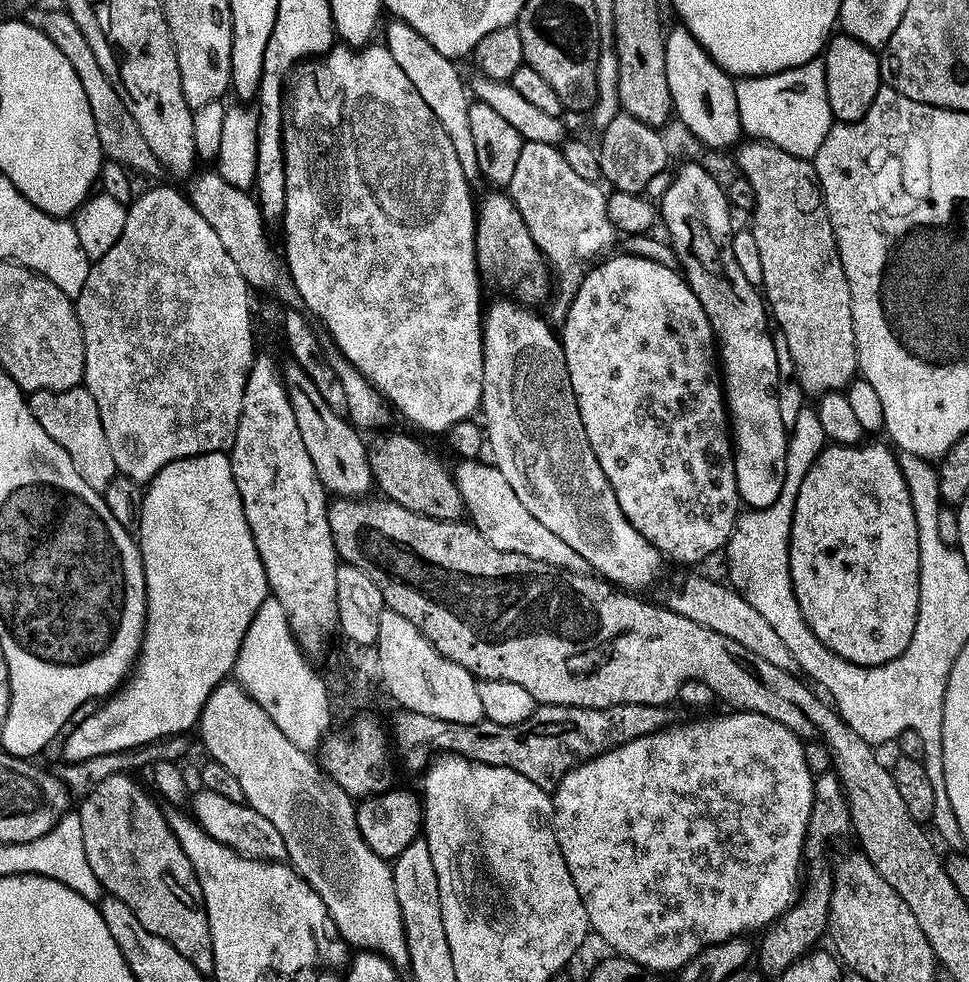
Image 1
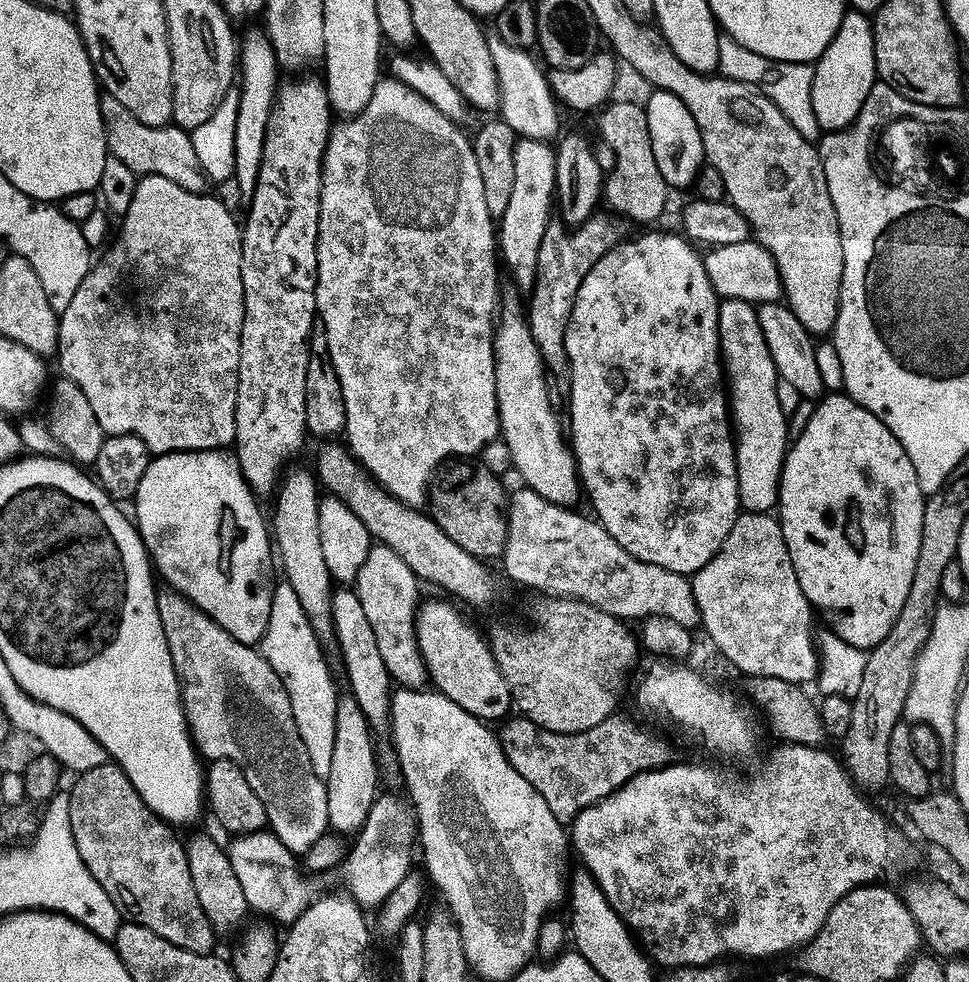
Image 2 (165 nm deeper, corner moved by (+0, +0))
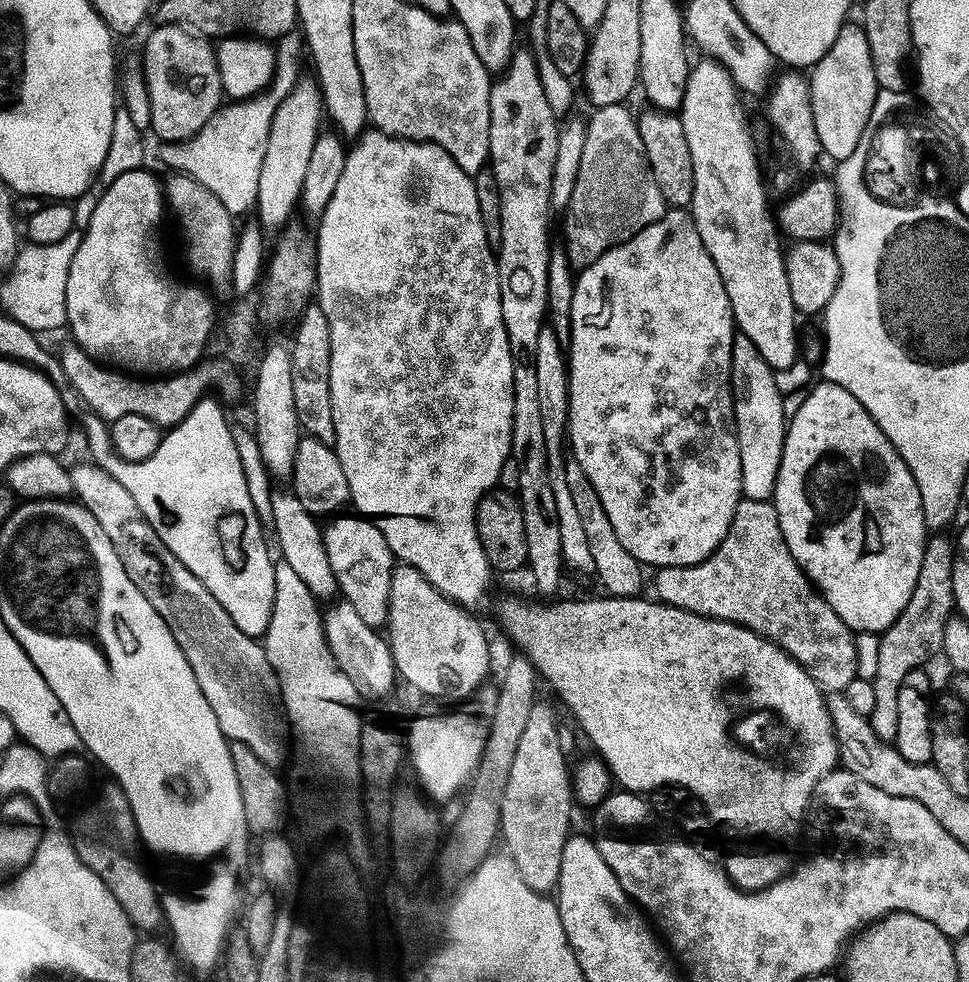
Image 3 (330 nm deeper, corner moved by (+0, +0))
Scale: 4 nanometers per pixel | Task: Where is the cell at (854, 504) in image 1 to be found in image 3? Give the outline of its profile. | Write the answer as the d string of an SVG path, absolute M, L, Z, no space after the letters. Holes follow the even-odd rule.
M827 382L816 386L809 391L798 414L786 424L774 495L782 538L786 538L794 562L811 580L812 587L853 633L883 634L902 614L910 594L914 594L914 582L918 582L924 546L930 535L930 529L924 525L918 482L914 482L914 474L910 474L890 438L882 434L878 422L870 418L850 390Z

